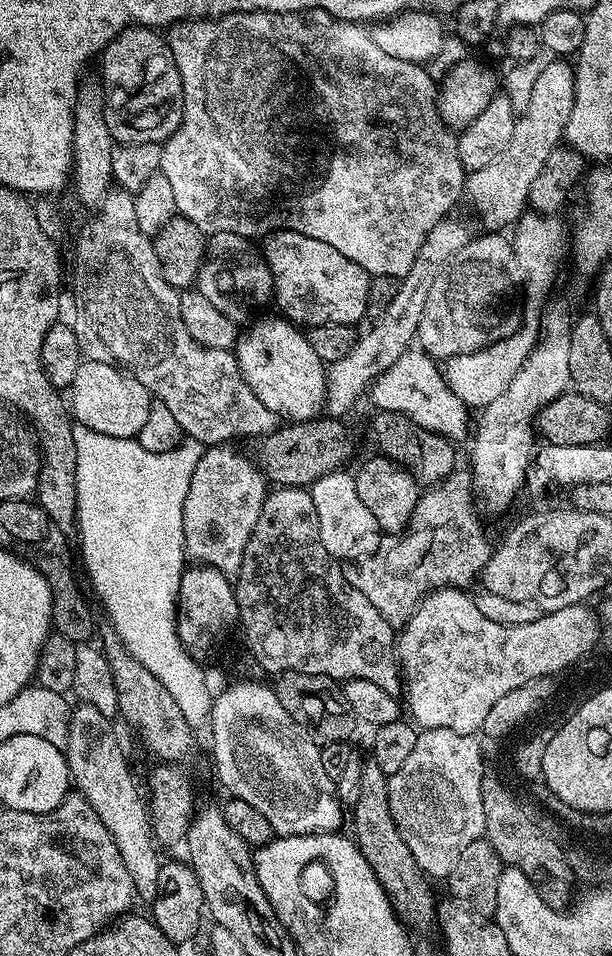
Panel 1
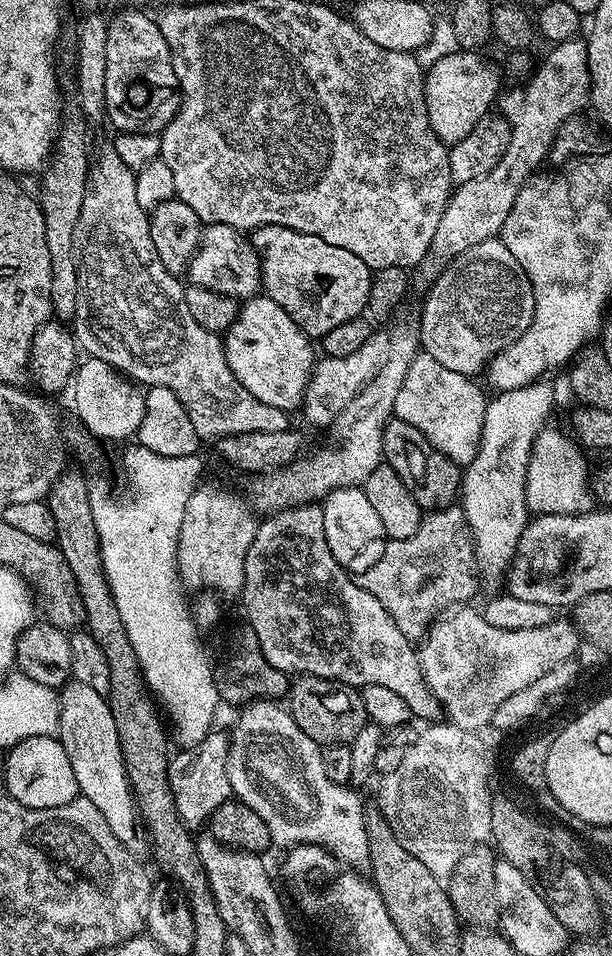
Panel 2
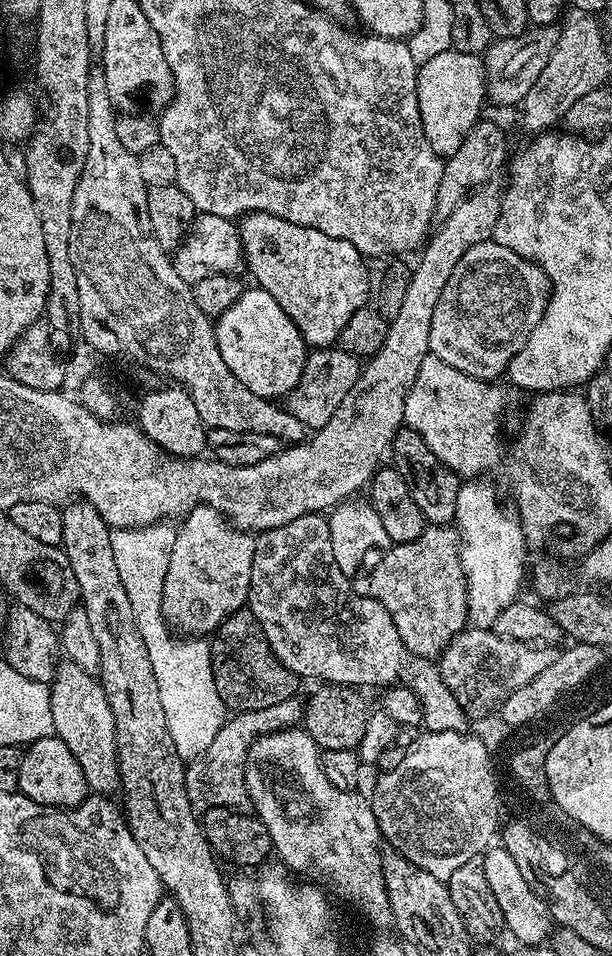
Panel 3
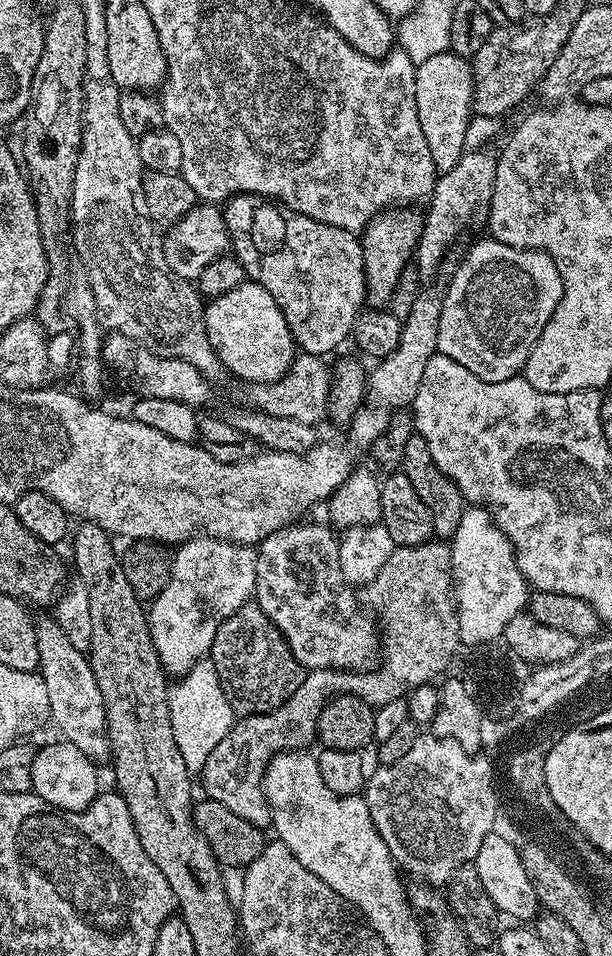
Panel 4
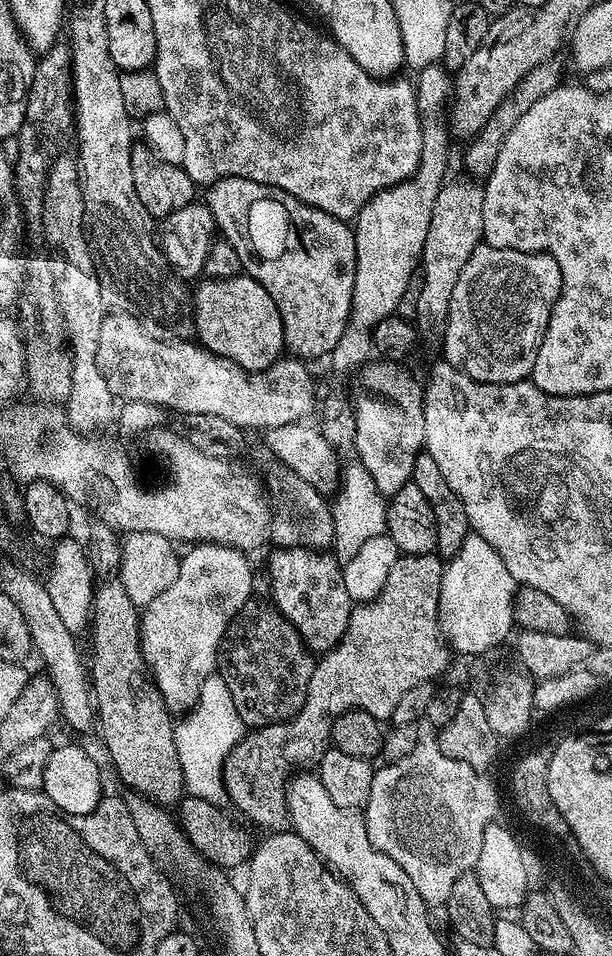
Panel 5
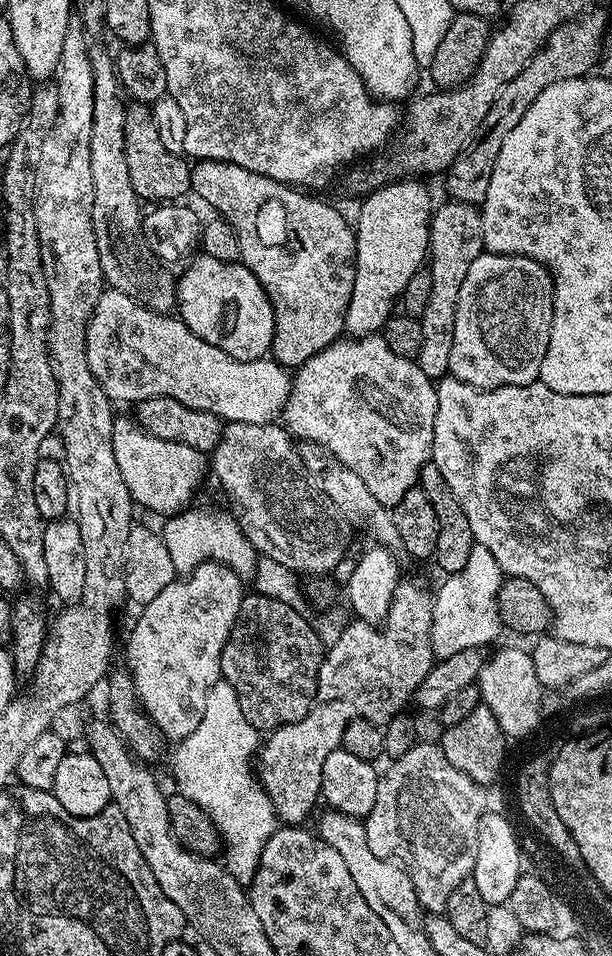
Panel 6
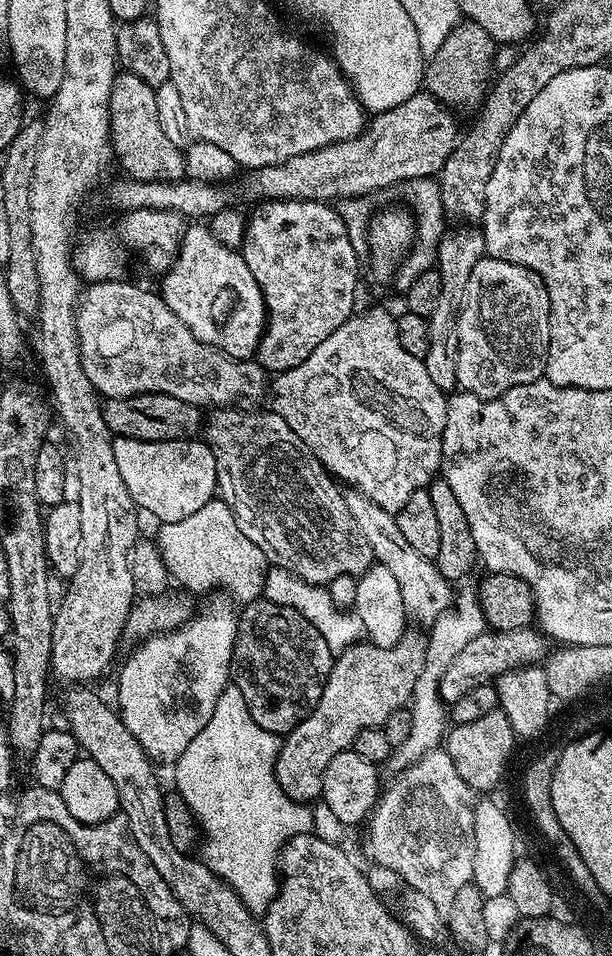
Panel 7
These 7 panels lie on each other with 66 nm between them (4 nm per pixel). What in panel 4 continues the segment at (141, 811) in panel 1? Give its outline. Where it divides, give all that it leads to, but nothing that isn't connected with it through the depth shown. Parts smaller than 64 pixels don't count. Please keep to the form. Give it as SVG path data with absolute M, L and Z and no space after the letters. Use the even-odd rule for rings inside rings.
M37 615L35 621L40 659L38 671L46 682L48 715L51 723L56 723L59 735L74 746L78 746L78 750L82 750L86 758L93 762L107 761L110 749L106 710L102 706L102 693L98 691L98 682L94 682L94 670L87 655L71 645L66 639L66 634L62 634L62 626L58 626L51 615Z

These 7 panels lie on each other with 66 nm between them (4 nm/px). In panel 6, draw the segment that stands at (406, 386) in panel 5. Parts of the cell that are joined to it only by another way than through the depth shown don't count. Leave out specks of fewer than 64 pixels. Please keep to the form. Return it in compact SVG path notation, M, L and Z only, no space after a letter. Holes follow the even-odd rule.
M375 334L363 336L360 339L341 338L335 340L333 344L326 346L326 350L314 354L314 358L310 358L302 367L295 369L292 393L284 407L282 420L293 437L303 438L305 441L322 446L331 456L338 458L338 462L342 462L342 466L350 466L350 470L354 470L354 474L358 474L358 478L362 478L362 482L366 482L366 490L370 490L370 494L374 494L374 498L378 498L378 502L382 502L385 508L391 510L396 507L398 502L402 502L402 498L411 488L417 487L420 471L432 459L434 418L437 414L438 394L433 380L426 374L422 374L422 370L415 359L394 354L394 350L390 350L390 346L384 341L383 335Z

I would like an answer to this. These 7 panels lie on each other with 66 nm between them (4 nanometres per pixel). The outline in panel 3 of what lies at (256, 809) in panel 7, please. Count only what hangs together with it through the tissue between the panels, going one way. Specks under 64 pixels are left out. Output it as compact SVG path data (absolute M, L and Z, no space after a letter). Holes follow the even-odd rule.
M168 522L148 524L145 528L117 528L112 534L114 563L118 566L118 578L122 578L122 586L126 586L126 598L130 598L130 610L136 619L138 634L142 634L142 642L150 654L150 666L154 670L154 678L158 682L158 698L162 702L162 710L166 710L166 726L170 730L170 738L174 738L174 746L181 760L187 762L200 757L210 746L210 742L224 725L226 709L218 694L218 686L212 673L212 649L204 638L176 638L173 629L162 614L162 590L166 578L168 555L174 546L176 528Z

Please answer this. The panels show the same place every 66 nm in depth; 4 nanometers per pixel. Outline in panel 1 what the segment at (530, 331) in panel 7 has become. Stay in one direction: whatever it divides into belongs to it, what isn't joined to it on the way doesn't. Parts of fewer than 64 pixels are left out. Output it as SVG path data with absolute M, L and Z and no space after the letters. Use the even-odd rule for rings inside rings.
M504 234L484 235L488 236L477 235L469 244L462 246L462 250L445 263L438 278L434 278L434 286L430 286L426 307L422 309L422 322L418 322L416 340L419 347L433 358L477 352L506 338L522 323L522 308L518 303L518 285L521 283L522 273L512 249L512 241Z

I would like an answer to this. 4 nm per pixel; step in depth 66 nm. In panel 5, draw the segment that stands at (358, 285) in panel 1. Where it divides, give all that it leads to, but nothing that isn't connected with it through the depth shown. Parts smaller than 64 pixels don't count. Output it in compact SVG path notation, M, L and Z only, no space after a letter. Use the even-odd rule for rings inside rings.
M227 176L221 180L216 180L213 184L207 185L206 192L208 192L206 205L210 210L210 214L213 215L213 221L216 223L219 235L223 239L228 240L230 246L234 246L234 250L238 253L238 258L240 259L241 269L247 275L254 277L264 287L266 294L270 294L270 298L274 298L274 306L278 306L278 314L282 318L285 349L293 357L305 362L313 362L312 360L318 359L319 356L327 357L337 346L338 340L347 326L347 320L350 318L351 298L354 295L355 280L355 234L353 229L345 221L334 218L330 214L326 214L298 198L286 194L286 190L275 188L269 184L259 184L250 178Z

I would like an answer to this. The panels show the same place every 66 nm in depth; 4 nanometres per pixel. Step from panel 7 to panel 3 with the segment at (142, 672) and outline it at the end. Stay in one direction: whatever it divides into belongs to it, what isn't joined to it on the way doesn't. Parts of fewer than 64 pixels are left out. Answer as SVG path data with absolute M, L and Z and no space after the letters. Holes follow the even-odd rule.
M205 504L190 510L181 524L168 555L162 614L177 633L212 634L232 612L247 605L256 536L235 528L228 517Z

